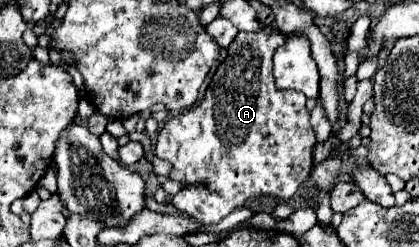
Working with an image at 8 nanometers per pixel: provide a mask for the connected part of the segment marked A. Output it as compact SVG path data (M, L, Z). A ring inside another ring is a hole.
M276 29L272 33L238 33L228 47L228 57L216 69L204 99L184 113L168 117L158 133L156 155L172 165L168 177L182 185L172 197L172 203L202 225L216 225L234 209L264 195L288 201L310 177L316 137L310 125L310 113L306 111L306 97L304 93L276 89L272 77L272 57L284 41L286 37Z

